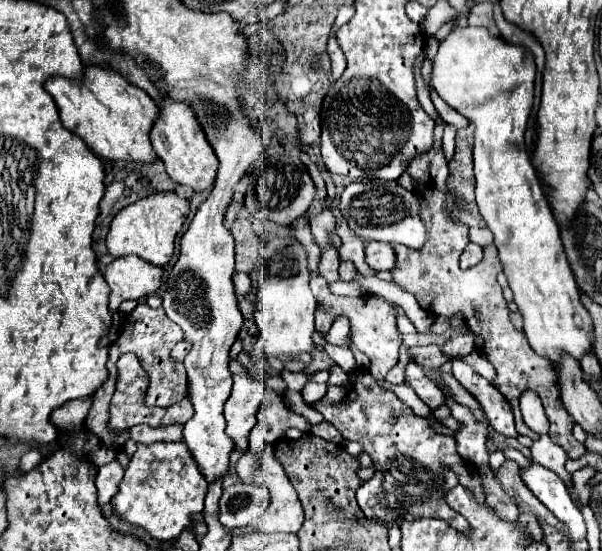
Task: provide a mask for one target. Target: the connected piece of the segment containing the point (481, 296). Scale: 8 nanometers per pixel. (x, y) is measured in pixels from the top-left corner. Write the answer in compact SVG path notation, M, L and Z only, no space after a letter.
M435 141L429 151L413 157L413 161L407 165L407 173L415 181L413 193L417 193L417 199L421 201L421 219L425 221L425 225L429 225L429 241L421 249L409 249L405 245L393 245L395 259L397 259L395 267L391 271L393 283L397 283L403 291L415 295L417 303L425 311L429 311L429 307L431 307L435 315L453 317L453 315L461 313L465 317L471 333L475 335L475 347L495 367L493 385L511 403L513 413L515 413L515 427L521 435L529 435L531 439L539 439L539 435L523 423L521 411L519 411L521 393L531 389L543 401L547 419L551 423L549 437L557 445L561 445L571 459L583 457L585 445L581 445L575 437L565 439L567 443L563 441L563 413L567 413L567 409L563 407L563 401L561 401L559 383L557 383L557 375L553 371L553 365L549 363L549 359L537 355L531 349L525 333L517 331L509 321L509 307L507 307L507 301L503 299L503 291L497 283L497 273L501 271L501 261L497 257L495 245L485 247L483 261L479 265L471 267L469 271L463 271L459 267L459 255L469 241L469 228L463 223L453 223L453 219L447 217L447 213L443 209L445 201L447 201L445 181L447 181L449 169L447 169L447 161L445 161L441 143Z

